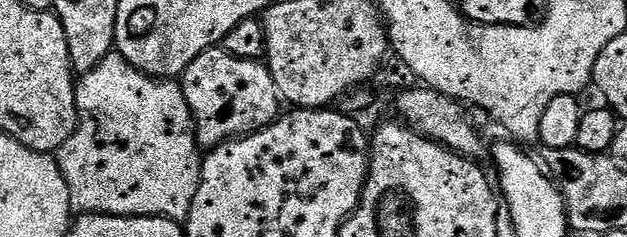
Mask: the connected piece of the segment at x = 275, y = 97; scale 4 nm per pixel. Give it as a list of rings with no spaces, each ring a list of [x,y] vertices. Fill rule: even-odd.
[[[221,47],[199,55],[199,59],[187,67],[179,84],[193,112],[197,143],[202,147],[221,145],[247,133],[258,133],[279,116],[279,94],[269,74],[268,64],[233,57]]]

